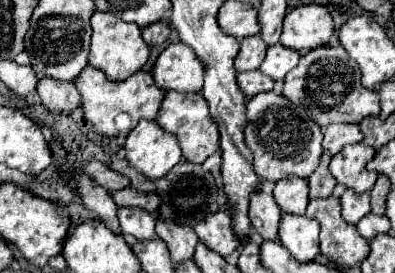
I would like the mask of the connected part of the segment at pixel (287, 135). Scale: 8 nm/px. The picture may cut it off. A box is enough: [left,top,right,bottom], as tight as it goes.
[245,91,321,181]

